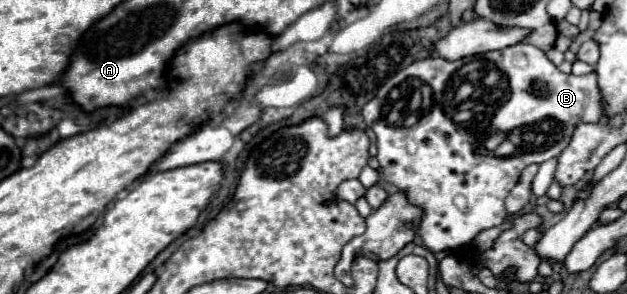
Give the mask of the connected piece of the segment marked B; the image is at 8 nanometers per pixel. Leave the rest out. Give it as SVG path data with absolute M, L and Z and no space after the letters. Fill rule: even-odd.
M512 45L500 51L488 51L484 55L472 55L460 61L446 61L438 57L422 59L388 79L374 99L362 109L364 121L376 135L377 155L381 173L400 191L408 193L408 199L426 211L420 223L420 239L430 251L458 249L474 241L474 237L490 227L496 227L508 215L504 199L518 183L520 173L532 163L544 163L550 157L558 157L566 143L570 143L572 131L578 123L596 123L602 117L602 95L598 89L596 73L576 77L562 73L544 51L534 45ZM464 83L478 83L476 91L468 99L458 99L458 89ZM478 121L486 121L486 131L510 133L524 127L522 149L534 149L520 155L496 157L492 153L478 153Z

